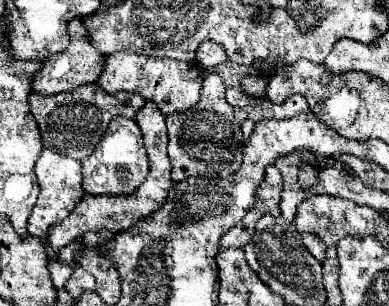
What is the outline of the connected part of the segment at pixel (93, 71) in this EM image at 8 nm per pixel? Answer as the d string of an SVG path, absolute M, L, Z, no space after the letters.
M75 17L69 21L67 25L67 31L71 35L71 41L69 41L69 47L43 61L41 63L41 69L39 73L35 73L35 77L31 79L31 89L43 97L51 97L55 93L61 93L61 91L67 91L67 89L77 89L79 85L87 85L87 83L95 83L101 69L103 69L103 55L99 51L95 51L91 47L91 43L87 41L87 33L85 33L85 27L81 23L81 17Z

